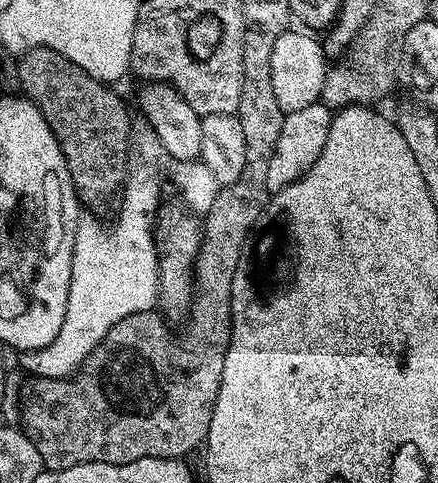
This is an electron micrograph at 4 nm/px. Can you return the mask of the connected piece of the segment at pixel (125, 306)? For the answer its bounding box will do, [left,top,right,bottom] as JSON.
[20,176,161,378]

